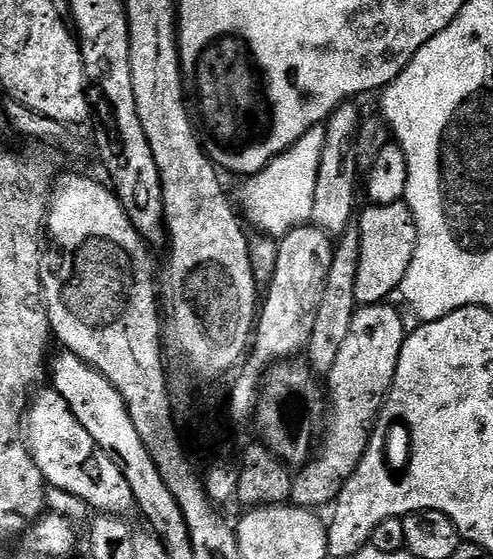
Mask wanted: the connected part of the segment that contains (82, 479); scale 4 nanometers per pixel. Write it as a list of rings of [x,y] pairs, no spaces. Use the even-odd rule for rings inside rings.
[[[40,390],[28,402],[24,415],[24,426],[28,433],[24,441],[43,478],[53,489],[55,486],[56,489],[79,498],[98,514],[129,515],[129,510],[133,511],[136,503],[132,488],[128,488],[128,480],[124,480],[124,472],[118,467],[117,460],[110,457],[107,450],[99,448],[92,436],[88,436],[88,428],[76,420],[68,400],[64,400],[58,390]]]

